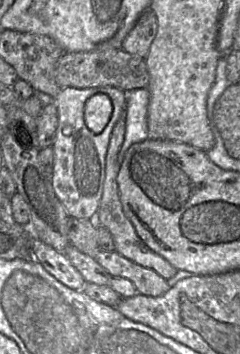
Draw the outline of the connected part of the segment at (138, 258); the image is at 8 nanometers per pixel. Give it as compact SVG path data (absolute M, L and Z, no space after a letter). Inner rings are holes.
M125 110L123 115L117 121L109 142L109 147L106 155L106 169L103 195L100 201L100 206L97 211L96 220L97 226L106 227L113 238L115 251L130 261L141 265L145 268L154 270L157 274L165 280L172 278L178 271L168 261L149 249L144 242L137 235L131 221L125 216L119 196L119 188L117 183L117 176L120 170L118 162L118 154L125 138Z

